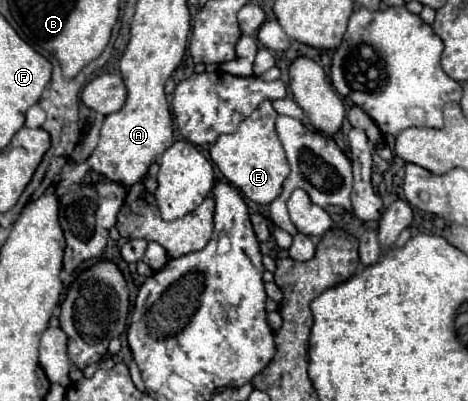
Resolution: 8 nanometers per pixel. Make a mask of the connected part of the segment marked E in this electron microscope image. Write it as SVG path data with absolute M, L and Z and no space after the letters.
M264 100L240 126L234 134L222 134L210 148L210 158L224 174L224 178L236 186L246 198L256 204L270 204L282 192L282 184L290 174L286 154L282 150L280 138L274 130L278 112L272 102Z

